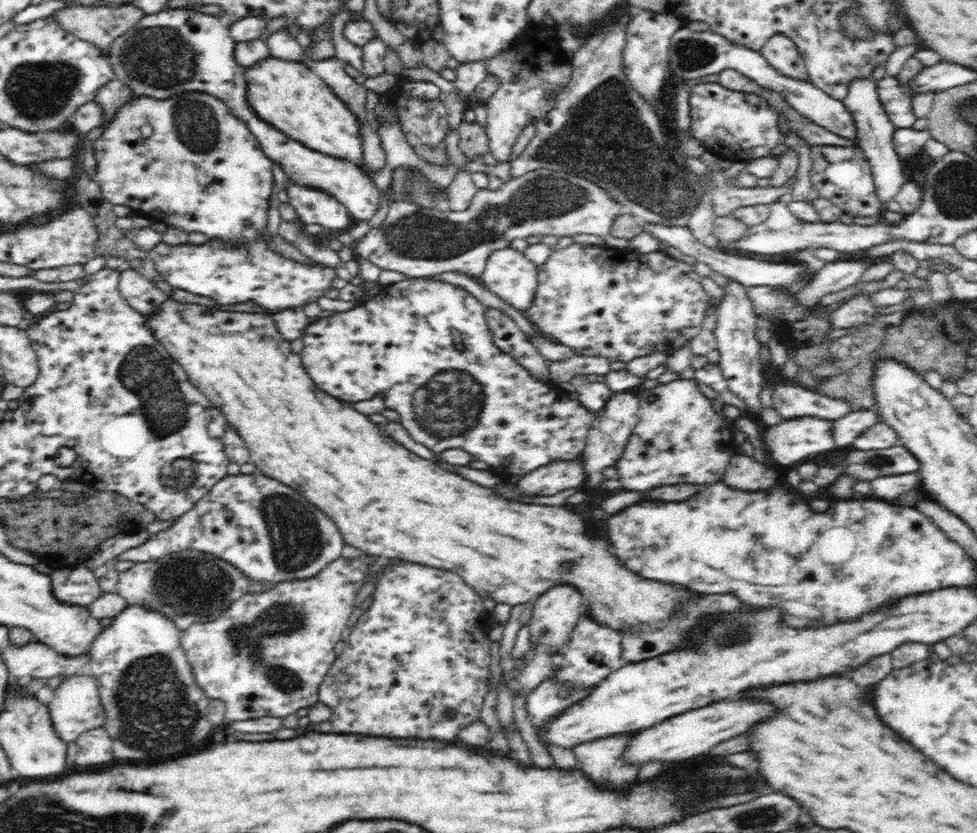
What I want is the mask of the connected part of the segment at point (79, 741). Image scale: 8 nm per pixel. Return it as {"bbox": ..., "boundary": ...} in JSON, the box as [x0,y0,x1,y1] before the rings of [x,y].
{"bbox":[74,727,114,768],"boundary":[[[104,727],[83,732],[76,738],[75,743],[78,745],[76,760],[74,760],[76,766],[96,768],[96,766],[112,764],[114,760],[112,738]]]}

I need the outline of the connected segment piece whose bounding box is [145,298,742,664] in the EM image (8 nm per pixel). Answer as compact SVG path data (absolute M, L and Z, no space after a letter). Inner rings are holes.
M168 298L155 313L145 317L154 336L186 370L192 384L196 384L196 388L200 388L200 392L204 392L208 400L224 412L228 424L246 440L250 448L249 462L256 465L258 472L284 482L306 496L336 522L350 546L368 552L372 558L404 558L414 564L452 570L477 593L492 592L480 594L483 599L492 596L496 604L505 602L510 606L534 600L534 596L544 594L554 584L574 584L584 598L588 598L588 612L592 612L598 622L612 626L613 630L634 622L634 636L622 638L624 664L684 646L684 636L688 636L688 632L706 614L742 608L742 602L736 595L694 596L690 590L646 580L626 570L620 566L618 558L608 552L608 542L592 538L584 520L566 508L520 504L502 498L490 488L478 486L476 482L442 470L430 460L414 456L414 452L396 444L390 436L382 436L382 428L370 422L364 414L340 400L334 400L330 394L320 392L302 368L300 356L290 350L290 342L278 334L271 314L228 312ZM676 610L682 612L674 616Z

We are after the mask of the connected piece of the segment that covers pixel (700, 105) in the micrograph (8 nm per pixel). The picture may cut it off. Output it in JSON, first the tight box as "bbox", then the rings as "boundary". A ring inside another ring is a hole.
{"bbox":[688,82,782,166],"boundary":[[[710,82],[692,86],[688,102],[691,135],[720,160],[743,166],[756,158],[771,157],[773,149],[782,144],[778,114],[764,97],[735,92]]]}

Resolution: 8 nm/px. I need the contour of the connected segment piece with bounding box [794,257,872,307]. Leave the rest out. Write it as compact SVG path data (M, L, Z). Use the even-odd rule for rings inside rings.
M840 258L826 263L808 282L808 286L798 292L795 298L802 305L816 306L822 297L852 286L872 262L868 259Z

